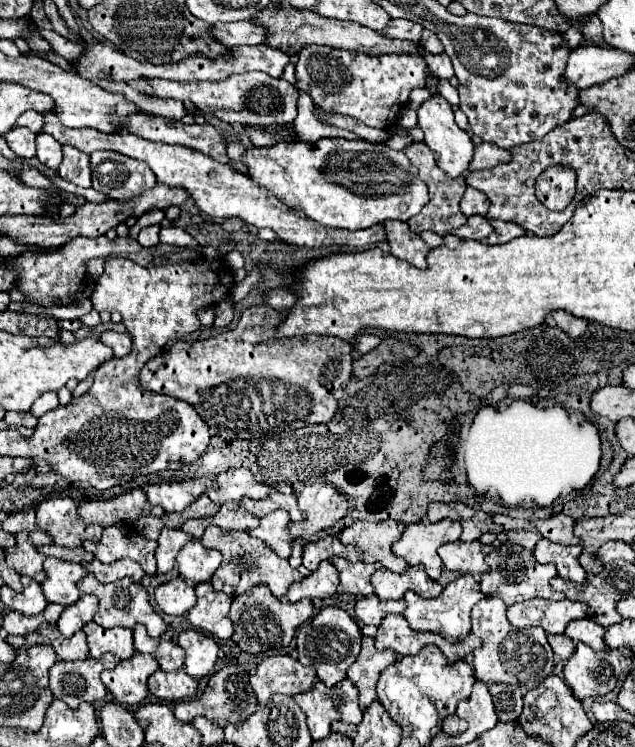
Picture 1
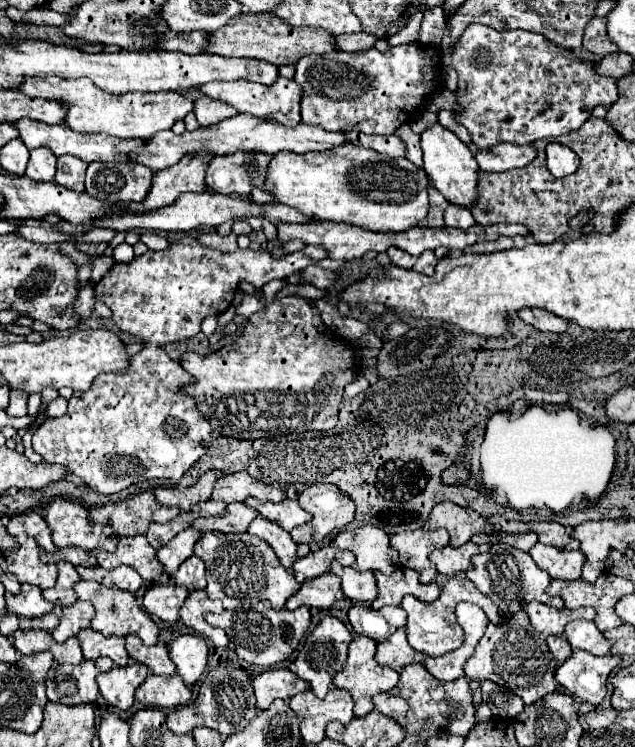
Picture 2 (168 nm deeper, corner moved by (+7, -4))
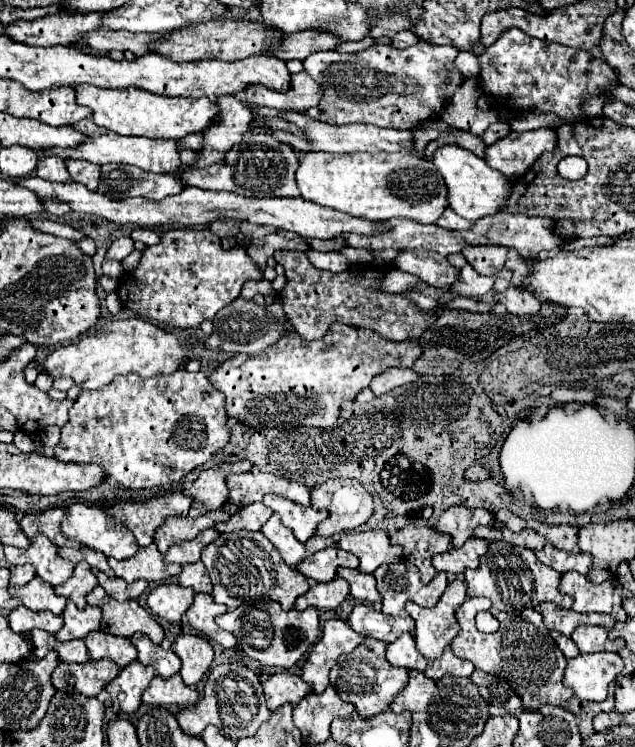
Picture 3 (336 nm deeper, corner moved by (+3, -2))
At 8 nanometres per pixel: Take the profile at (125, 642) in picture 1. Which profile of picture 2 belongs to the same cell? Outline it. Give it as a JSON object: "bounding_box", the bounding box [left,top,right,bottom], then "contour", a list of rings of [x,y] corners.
{"bounding_box":[79,629,129,665],"contour":[[[83,629],[79,631],[79,641],[81,641],[81,647],[83,647],[83,655],[85,659],[99,659],[99,657],[111,657],[117,665],[127,665],[129,663],[129,655],[125,651],[125,639],[123,637],[105,637],[103,633],[99,631],[93,631],[93,629]]]}

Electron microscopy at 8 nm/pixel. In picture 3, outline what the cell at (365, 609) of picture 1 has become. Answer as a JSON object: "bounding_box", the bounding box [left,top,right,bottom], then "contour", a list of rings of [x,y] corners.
{"bounding_box":[349,603,415,643],"contour":[[[363,603],[353,607],[349,615],[349,625],[361,635],[375,637],[385,643],[393,643],[401,633],[415,629],[415,621],[411,617],[389,617]]]}

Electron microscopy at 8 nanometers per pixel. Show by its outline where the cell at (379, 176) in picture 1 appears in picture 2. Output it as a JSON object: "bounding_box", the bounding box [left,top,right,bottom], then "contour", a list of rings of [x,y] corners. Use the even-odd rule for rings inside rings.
{"bounding_box":[267,143,427,231],"contour":[[[351,143],[335,151],[295,155],[279,151],[267,169],[267,189],[283,205],[303,211],[319,221],[351,223],[369,231],[405,231],[427,217],[427,173],[409,159],[379,155]],[[329,217],[329,219],[327,219]]]}

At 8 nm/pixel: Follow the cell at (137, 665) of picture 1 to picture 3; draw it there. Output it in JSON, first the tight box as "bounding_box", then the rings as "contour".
{"bounding_box":[107,661,155,713],"contour":[[[133,661],[125,669],[121,669],[119,677],[107,685],[111,701],[121,707],[123,713],[135,713],[141,705],[141,693],[147,689],[151,679],[155,677],[155,669]]]}

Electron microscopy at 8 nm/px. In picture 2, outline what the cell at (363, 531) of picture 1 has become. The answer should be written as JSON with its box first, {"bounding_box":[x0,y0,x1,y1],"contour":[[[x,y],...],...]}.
{"bounding_box":[333,525,399,575],"contour":[[[371,525],[353,531],[341,531],[333,543],[335,547],[349,549],[355,555],[359,571],[371,569],[389,575],[399,569],[397,551],[391,549],[389,535]]]}

